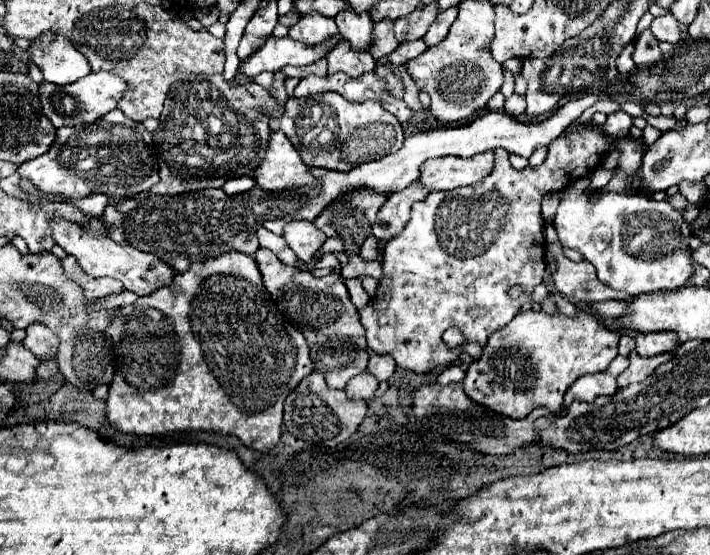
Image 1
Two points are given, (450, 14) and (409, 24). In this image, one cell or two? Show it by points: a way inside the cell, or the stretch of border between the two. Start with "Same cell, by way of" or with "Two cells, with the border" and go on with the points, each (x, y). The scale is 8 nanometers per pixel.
Two cells, with the border (422, 40), (422, 37), (424, 37), (424, 35), (428, 32), (430, 25), (436, 20), (436, 17), (439, 15), (439, 13)

